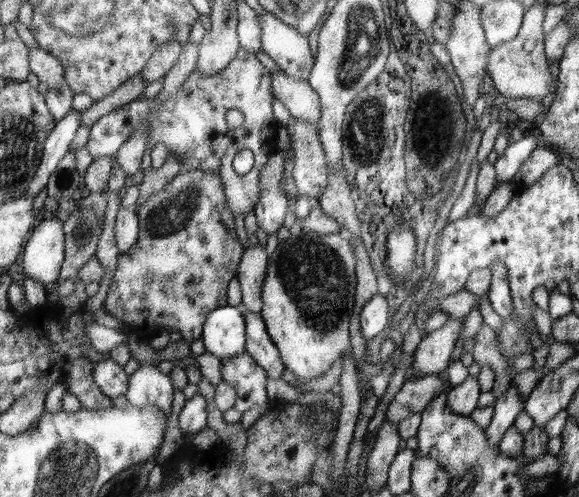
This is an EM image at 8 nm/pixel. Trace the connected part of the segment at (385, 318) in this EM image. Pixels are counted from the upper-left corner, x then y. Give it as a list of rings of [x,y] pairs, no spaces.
[[[379,293],[374,295],[364,307],[360,314],[360,327],[365,341],[380,335],[388,323],[390,323],[390,307],[386,303],[386,298]]]

